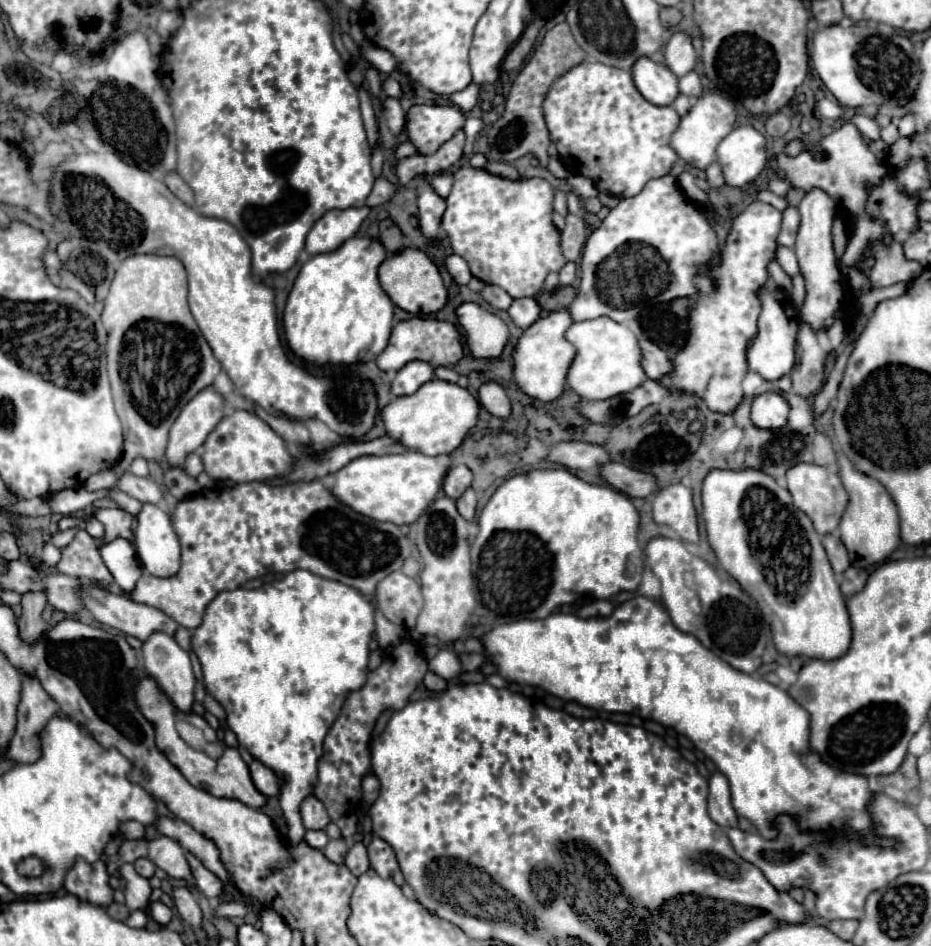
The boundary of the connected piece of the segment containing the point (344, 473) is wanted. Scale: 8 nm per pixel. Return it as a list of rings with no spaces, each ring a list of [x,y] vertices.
[[[407,451],[401,455],[363,455],[335,473],[337,483],[331,491],[339,501],[347,501],[351,509],[365,517],[405,525],[415,523],[431,501],[435,501],[435,495],[451,467],[453,461],[449,455],[429,457],[419,451]]]

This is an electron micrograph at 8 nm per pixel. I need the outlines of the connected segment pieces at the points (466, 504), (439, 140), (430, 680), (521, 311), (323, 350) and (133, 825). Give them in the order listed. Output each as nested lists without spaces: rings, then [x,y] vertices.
[[[467,489],[467,491],[463,493],[463,497],[457,501],[457,509],[459,509],[459,513],[461,513],[463,519],[473,521],[473,519],[475,519],[475,507],[477,507],[475,491],[473,491],[473,489]]]
[[[413,105],[407,113],[407,133],[423,155],[435,153],[465,127],[465,113],[455,105]]]
[[[427,671],[427,673],[425,673],[425,679],[423,679],[423,685],[425,685],[429,691],[439,693],[439,689],[443,689],[443,679],[441,679],[441,677],[437,677],[435,673]]]
[[[515,299],[507,313],[517,327],[529,327],[539,319],[541,307],[537,305],[535,299]]]
[[[365,235],[365,237],[351,237],[335,251],[313,255],[307,263],[303,263],[283,313],[285,339],[297,357],[317,365],[355,363],[361,361],[363,355],[379,355],[385,349],[387,337],[393,327],[393,309],[395,309],[387,293],[383,293],[383,287],[377,277],[377,269],[385,259],[387,251],[383,243],[379,239]]]
[[[129,821],[129,823],[123,823],[121,825],[121,835],[125,839],[141,839],[143,837],[143,831],[145,831],[145,827],[139,825],[137,821]]]

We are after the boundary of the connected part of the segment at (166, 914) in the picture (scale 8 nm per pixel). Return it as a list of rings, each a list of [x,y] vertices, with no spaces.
[[[157,901],[157,903],[151,903],[151,915],[153,915],[153,919],[159,923],[159,925],[167,925],[169,921],[171,921],[171,909],[169,907],[165,907],[161,901]]]

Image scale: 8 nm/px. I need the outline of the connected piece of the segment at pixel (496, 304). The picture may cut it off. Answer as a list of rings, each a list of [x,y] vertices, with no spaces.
[[[485,285],[483,291],[481,291],[481,297],[493,309],[507,309],[511,305],[511,301],[513,301],[513,297],[507,291],[503,291],[501,287],[497,287],[497,285]]]

